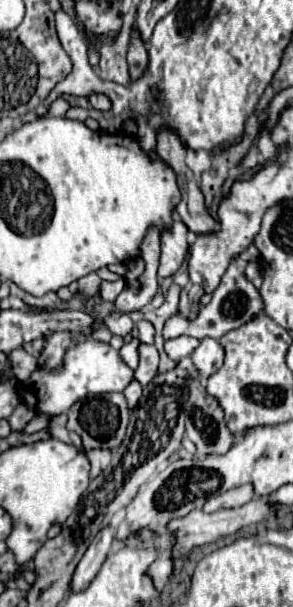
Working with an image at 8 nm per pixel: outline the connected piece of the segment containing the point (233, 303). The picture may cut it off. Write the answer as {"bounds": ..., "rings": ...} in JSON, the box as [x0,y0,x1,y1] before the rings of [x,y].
{"bounds":[163,261,265,339],"rings":[[[233,261],[227,269],[227,273],[223,275],[219,287],[213,293],[213,299],[209,305],[201,307],[201,313],[197,315],[195,321],[187,321],[183,315],[173,315],[163,329],[163,339],[175,339],[179,335],[189,335],[195,339],[203,339],[203,337],[223,337],[225,333],[229,333],[231,329],[237,329],[239,325],[245,325],[247,321],[255,319],[261,311],[265,309],[263,305],[263,297],[259,295],[259,291],[253,287],[253,283],[247,279],[247,275],[237,267],[237,263]]]}

